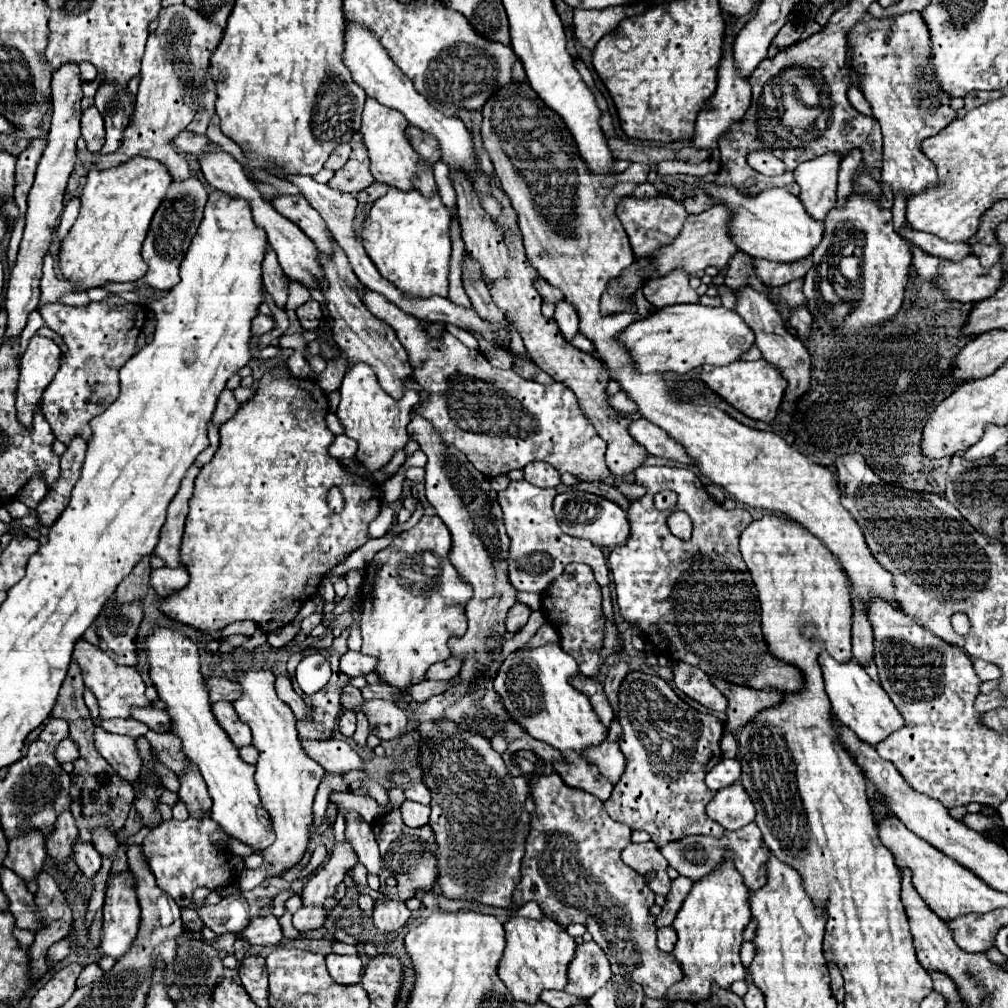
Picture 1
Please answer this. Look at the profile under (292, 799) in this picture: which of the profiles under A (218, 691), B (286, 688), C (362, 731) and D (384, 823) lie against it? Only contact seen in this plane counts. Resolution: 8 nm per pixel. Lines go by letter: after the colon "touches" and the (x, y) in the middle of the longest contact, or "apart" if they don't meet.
A: touches (240, 691)
B: touches (283, 700)
C: apart
D: apart

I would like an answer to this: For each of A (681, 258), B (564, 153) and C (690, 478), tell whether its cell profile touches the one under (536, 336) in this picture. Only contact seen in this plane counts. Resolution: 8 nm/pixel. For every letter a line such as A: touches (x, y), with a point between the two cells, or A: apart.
A: apart
B: touches (519, 229)
C: touches (641, 487)

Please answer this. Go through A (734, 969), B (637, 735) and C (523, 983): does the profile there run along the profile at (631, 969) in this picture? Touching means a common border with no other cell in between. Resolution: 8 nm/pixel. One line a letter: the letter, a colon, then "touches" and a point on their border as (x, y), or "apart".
A: touches (683, 976)
B: touches (614, 819)
C: touches (556, 919)

